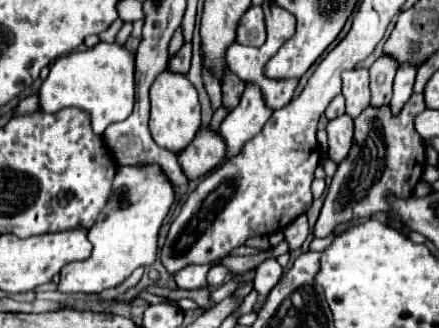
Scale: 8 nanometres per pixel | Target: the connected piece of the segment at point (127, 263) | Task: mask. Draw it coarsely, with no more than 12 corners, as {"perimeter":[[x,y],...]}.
{"perimeter":[[158,164],[118,166],[86,260],[60,292],[152,266],[176,192]]}

